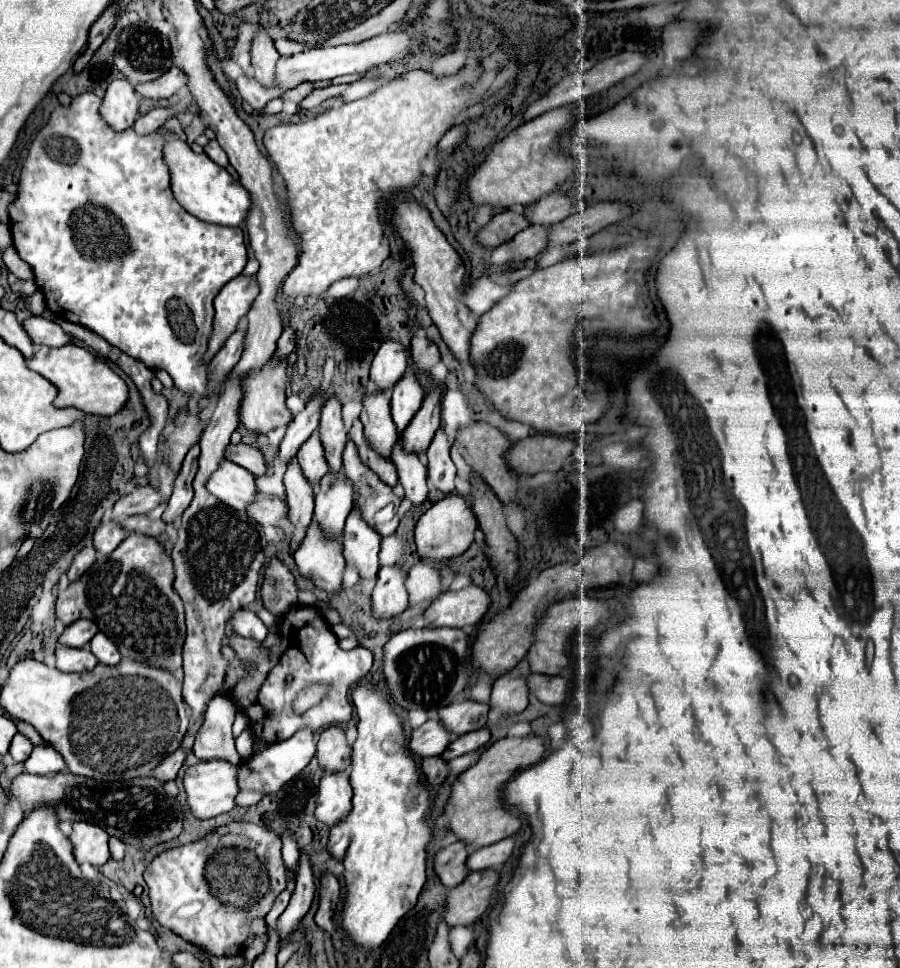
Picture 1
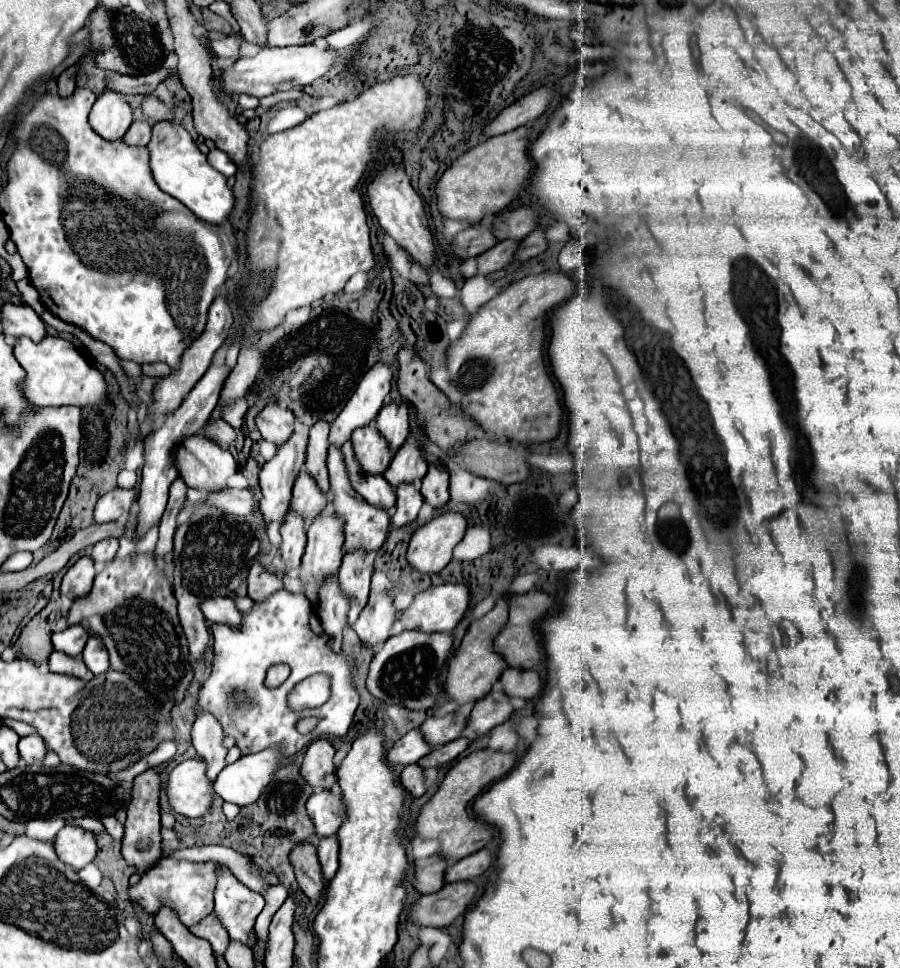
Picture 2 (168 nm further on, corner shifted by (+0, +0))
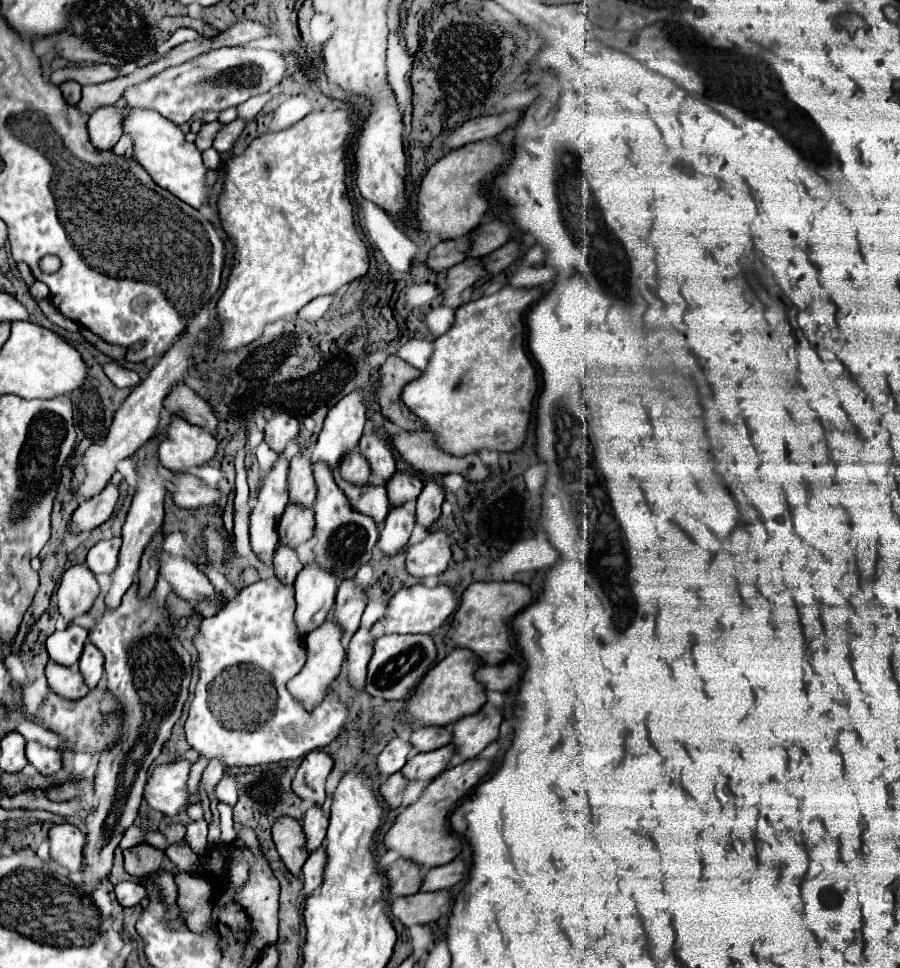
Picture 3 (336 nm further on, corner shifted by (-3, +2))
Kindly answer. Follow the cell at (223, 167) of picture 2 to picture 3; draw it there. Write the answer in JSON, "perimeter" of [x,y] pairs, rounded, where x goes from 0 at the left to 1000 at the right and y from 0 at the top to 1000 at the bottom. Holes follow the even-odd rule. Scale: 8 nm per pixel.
{"perimeter":[[[230,153],[230,155],[226,157],[226,169],[228,169],[232,176],[246,174],[246,161],[241,159],[239,153]]]}

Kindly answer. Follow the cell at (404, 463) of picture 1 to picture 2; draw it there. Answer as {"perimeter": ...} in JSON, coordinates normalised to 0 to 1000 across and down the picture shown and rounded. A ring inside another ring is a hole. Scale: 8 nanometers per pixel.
{"perimeter":[[[449,498],[440,504],[442,519],[440,519],[440,531],[436,533],[436,543],[449,543],[458,539],[464,533],[464,527],[471,521],[471,512],[464,506],[464,500]]]}

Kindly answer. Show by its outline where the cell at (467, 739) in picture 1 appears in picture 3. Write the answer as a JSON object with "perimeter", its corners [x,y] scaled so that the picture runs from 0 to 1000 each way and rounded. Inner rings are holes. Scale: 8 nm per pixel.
{"perimeter":[[[501,769],[486,773],[481,777],[461,779],[459,783],[452,785],[446,798],[448,802],[452,802],[452,806],[481,806],[486,800],[490,800],[497,793],[501,781],[503,781]]]}

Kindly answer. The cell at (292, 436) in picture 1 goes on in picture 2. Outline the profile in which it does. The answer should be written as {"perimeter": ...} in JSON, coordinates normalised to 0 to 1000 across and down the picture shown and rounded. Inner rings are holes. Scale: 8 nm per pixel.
{"perimeter":[[[324,448],[309,463],[307,471],[300,477],[296,477],[293,483],[289,486],[289,504],[291,504],[289,529],[296,541],[304,537],[316,539],[316,531],[324,514],[327,494],[338,481],[340,459],[342,450]]]}

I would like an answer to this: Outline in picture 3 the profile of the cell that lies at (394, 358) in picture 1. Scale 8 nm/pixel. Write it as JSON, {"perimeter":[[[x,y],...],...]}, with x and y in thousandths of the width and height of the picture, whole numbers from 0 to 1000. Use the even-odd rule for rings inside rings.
{"perimeter":[[[403,403],[390,405],[368,421],[368,426],[361,432],[359,444],[352,452],[352,459],[348,463],[346,471],[348,479],[359,477],[368,486],[372,486],[381,475],[381,471],[386,471],[386,467],[397,463],[397,457],[403,450],[408,434],[406,432],[408,419],[403,413],[406,409],[408,407]]]}

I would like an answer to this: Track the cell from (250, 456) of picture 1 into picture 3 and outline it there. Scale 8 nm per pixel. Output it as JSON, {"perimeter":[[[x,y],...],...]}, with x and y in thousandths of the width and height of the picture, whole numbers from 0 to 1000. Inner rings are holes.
{"perimeter":[[[199,397],[199,401],[192,401],[190,409],[181,413],[181,417],[183,417],[183,424],[201,432],[208,432],[210,438],[232,442],[232,444],[241,442],[241,432],[234,419],[206,397]]]}

